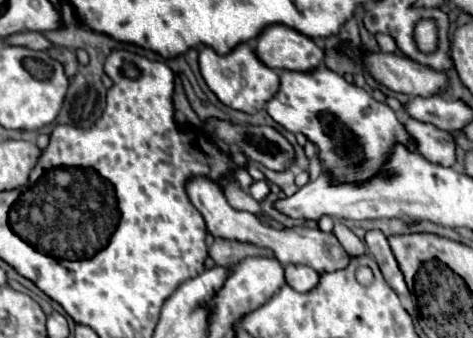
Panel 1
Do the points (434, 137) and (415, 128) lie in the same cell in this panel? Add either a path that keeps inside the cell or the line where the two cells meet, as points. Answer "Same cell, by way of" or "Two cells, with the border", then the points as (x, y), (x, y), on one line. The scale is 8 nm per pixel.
Same cell, by way of (426, 129)

